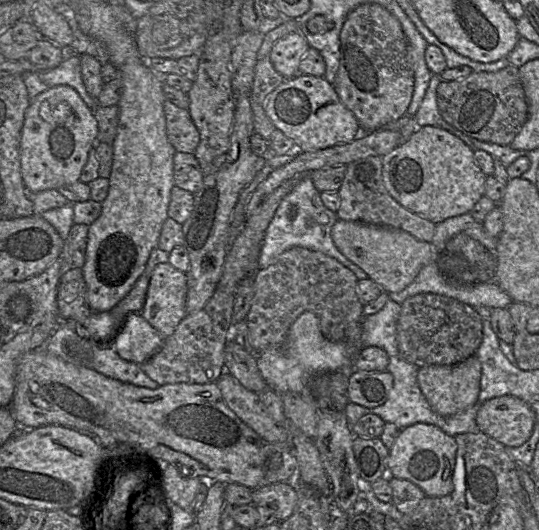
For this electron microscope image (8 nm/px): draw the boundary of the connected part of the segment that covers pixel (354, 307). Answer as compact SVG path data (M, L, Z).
M292 247L266 268L253 275L254 297L246 322L253 353L284 344L295 320L305 311L314 312L325 338L352 345L353 360L362 349L363 304L357 294L358 278L335 258L320 251Z

